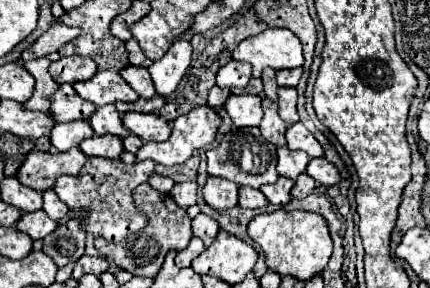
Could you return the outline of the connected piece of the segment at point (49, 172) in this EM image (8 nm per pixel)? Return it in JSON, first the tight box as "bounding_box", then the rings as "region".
{"bounding_box":[18,147,86,191],"region":[[[78,147],[66,153],[44,153],[32,151],[18,171],[18,181],[34,191],[52,189],[60,175],[78,175],[86,163],[86,155]]]}

